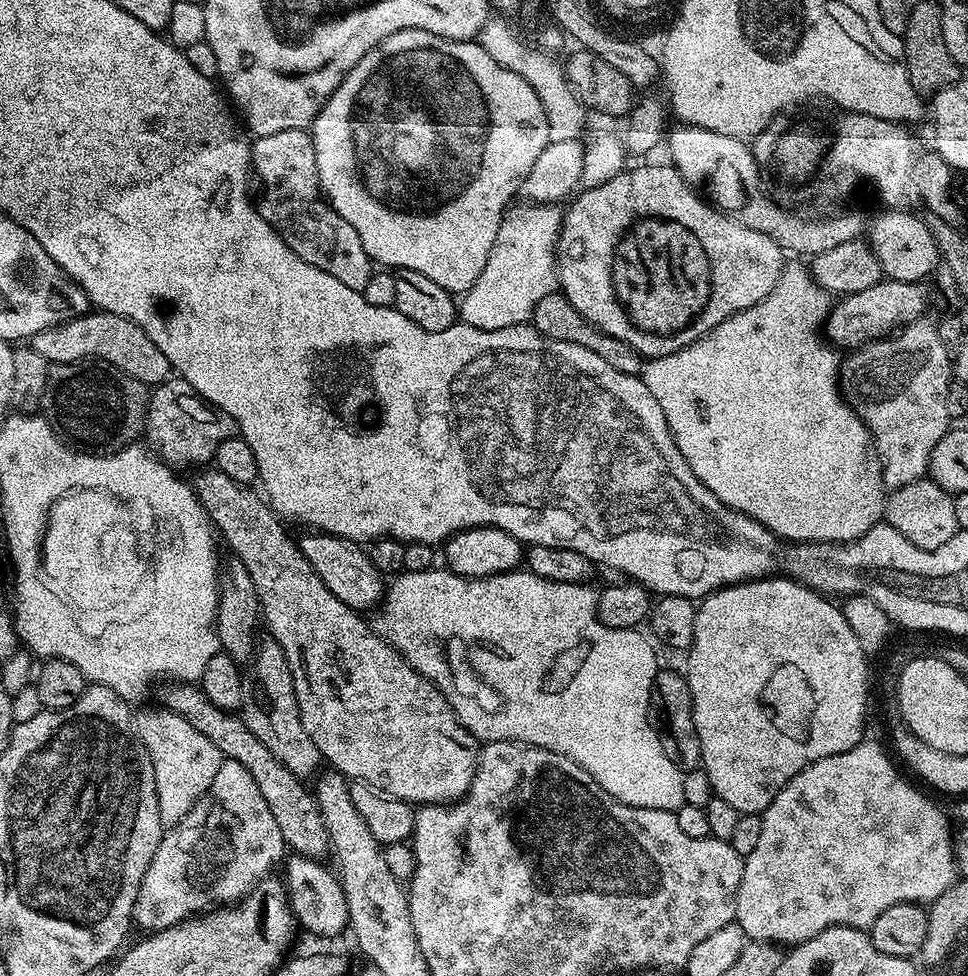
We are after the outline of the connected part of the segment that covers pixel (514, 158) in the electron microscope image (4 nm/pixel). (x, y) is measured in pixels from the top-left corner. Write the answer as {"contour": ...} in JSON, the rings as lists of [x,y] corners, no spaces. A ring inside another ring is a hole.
{"contour":[[[398,30],[394,34],[390,34],[378,46],[374,46],[368,51],[368,55],[363,56],[358,63],[344,75],[344,80],[339,84],[331,96],[324,101],[320,107],[320,113],[316,116],[316,121],[310,126],[312,133],[312,141],[314,142],[314,154],[318,162],[318,178],[320,179],[320,190],[324,193],[329,204],[332,205],[339,216],[346,218],[346,222],[350,222],[350,226],[354,226],[354,230],[358,233],[358,238],[362,238],[362,246],[366,246],[366,254],[377,265],[383,266],[388,270],[405,268],[406,270],[418,270],[418,274],[426,274],[426,278],[431,278],[433,282],[438,282],[438,286],[442,286],[453,294],[463,294],[470,290],[470,286],[474,286],[474,282],[478,282],[478,274],[482,274],[482,270],[488,261],[490,250],[494,246],[494,238],[498,238],[498,226],[505,223],[506,213],[512,199],[517,199],[522,182],[526,178],[526,174],[530,174],[530,170],[534,167],[534,162],[541,157],[542,152],[546,150],[549,144],[548,123],[546,122],[546,110],[542,110],[542,102],[538,102],[538,94],[534,94],[534,90],[530,90],[530,82],[526,82],[522,78],[518,78],[518,74],[514,74],[514,70],[506,70],[502,66],[498,66],[498,62],[494,62],[494,58],[490,58],[490,54],[486,54],[486,50],[482,50],[482,46],[476,40],[451,40],[450,38],[442,38],[438,34],[430,34],[426,30]],[[372,60],[388,60],[381,66],[377,72],[372,72]]]}

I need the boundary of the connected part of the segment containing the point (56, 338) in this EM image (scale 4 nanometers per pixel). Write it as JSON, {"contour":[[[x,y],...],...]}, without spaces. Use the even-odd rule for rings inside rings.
{"contour":[[[99,310],[89,311],[87,316],[67,320],[58,326],[50,326],[46,330],[34,334],[30,338],[30,347],[33,348],[35,353],[40,354],[42,358],[46,358],[49,364],[103,362],[122,370],[126,374],[130,374],[138,382],[149,386],[163,384],[165,380],[169,379],[172,372],[171,362],[166,358],[166,354],[162,354],[162,350],[158,350],[158,346],[154,346],[154,342],[150,342],[146,330],[142,330],[134,322],[130,322],[126,318]]]}

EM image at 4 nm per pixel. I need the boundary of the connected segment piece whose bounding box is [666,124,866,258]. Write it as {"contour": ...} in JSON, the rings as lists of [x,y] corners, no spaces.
{"contour":[[[693,124],[679,127],[673,132],[671,129],[666,136],[669,156],[667,159],[671,167],[675,168],[678,175],[692,185],[693,189],[711,198],[715,207],[742,226],[750,226],[750,230],[758,230],[758,234],[774,238],[774,242],[778,242],[780,248],[789,253],[801,252],[805,258],[822,254],[842,242],[859,240],[865,235],[866,220],[864,224],[860,216],[832,216],[816,225],[812,220],[803,220],[802,217],[795,216],[792,213],[795,211],[781,206],[775,199],[772,201],[764,189],[763,182],[760,181],[762,166],[756,160],[751,147],[741,137],[727,136]]]}

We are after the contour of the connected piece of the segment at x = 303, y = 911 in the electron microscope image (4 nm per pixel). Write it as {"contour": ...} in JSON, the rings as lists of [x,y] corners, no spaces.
{"contour":[[[292,854],[283,861],[283,887],[288,893],[288,904],[297,925],[316,936],[336,936],[349,927],[346,894],[337,873],[327,868],[320,860],[311,860],[309,856]]]}

